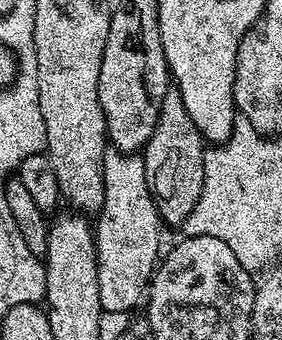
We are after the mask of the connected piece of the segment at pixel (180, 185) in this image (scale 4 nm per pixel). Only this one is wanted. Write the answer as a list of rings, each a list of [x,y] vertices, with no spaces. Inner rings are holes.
[[[170,88],[162,97],[161,110],[153,134],[142,149],[146,184],[152,193],[156,211],[165,227],[183,227],[186,216],[198,204],[204,183],[204,152],[206,143],[198,132],[198,124],[190,120],[179,90]]]

